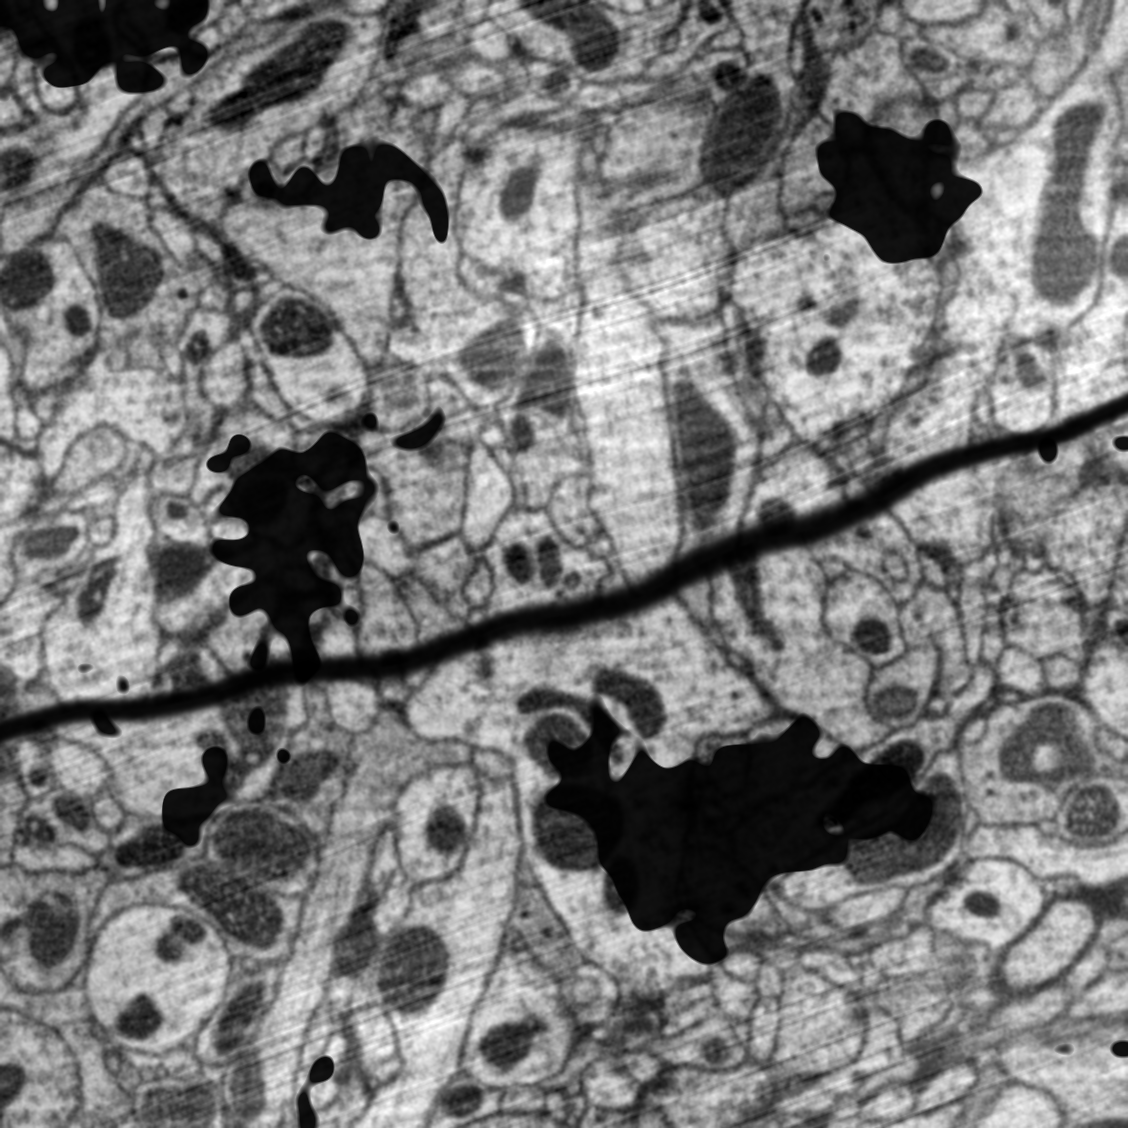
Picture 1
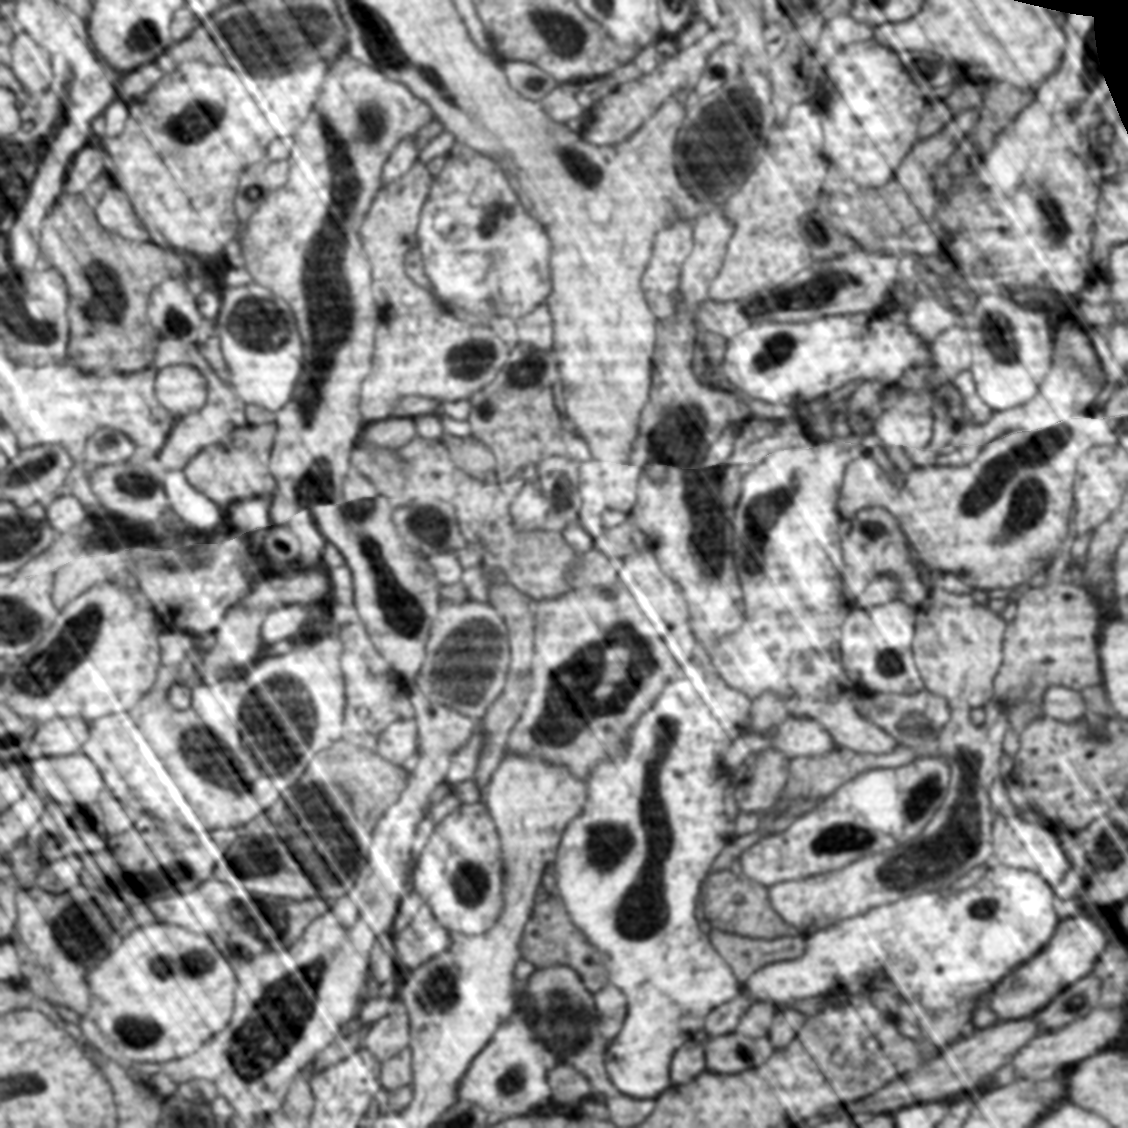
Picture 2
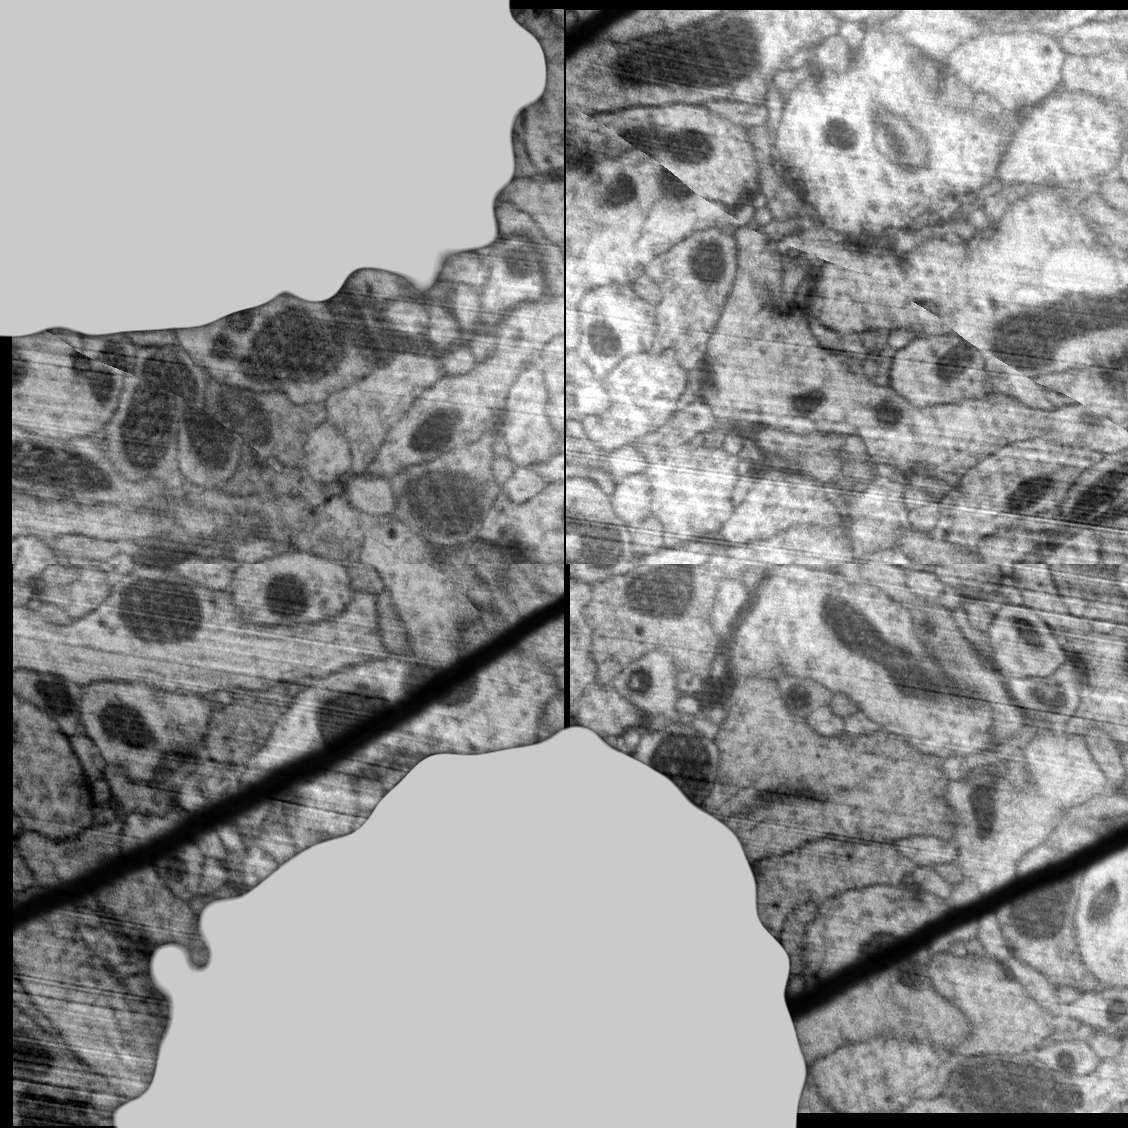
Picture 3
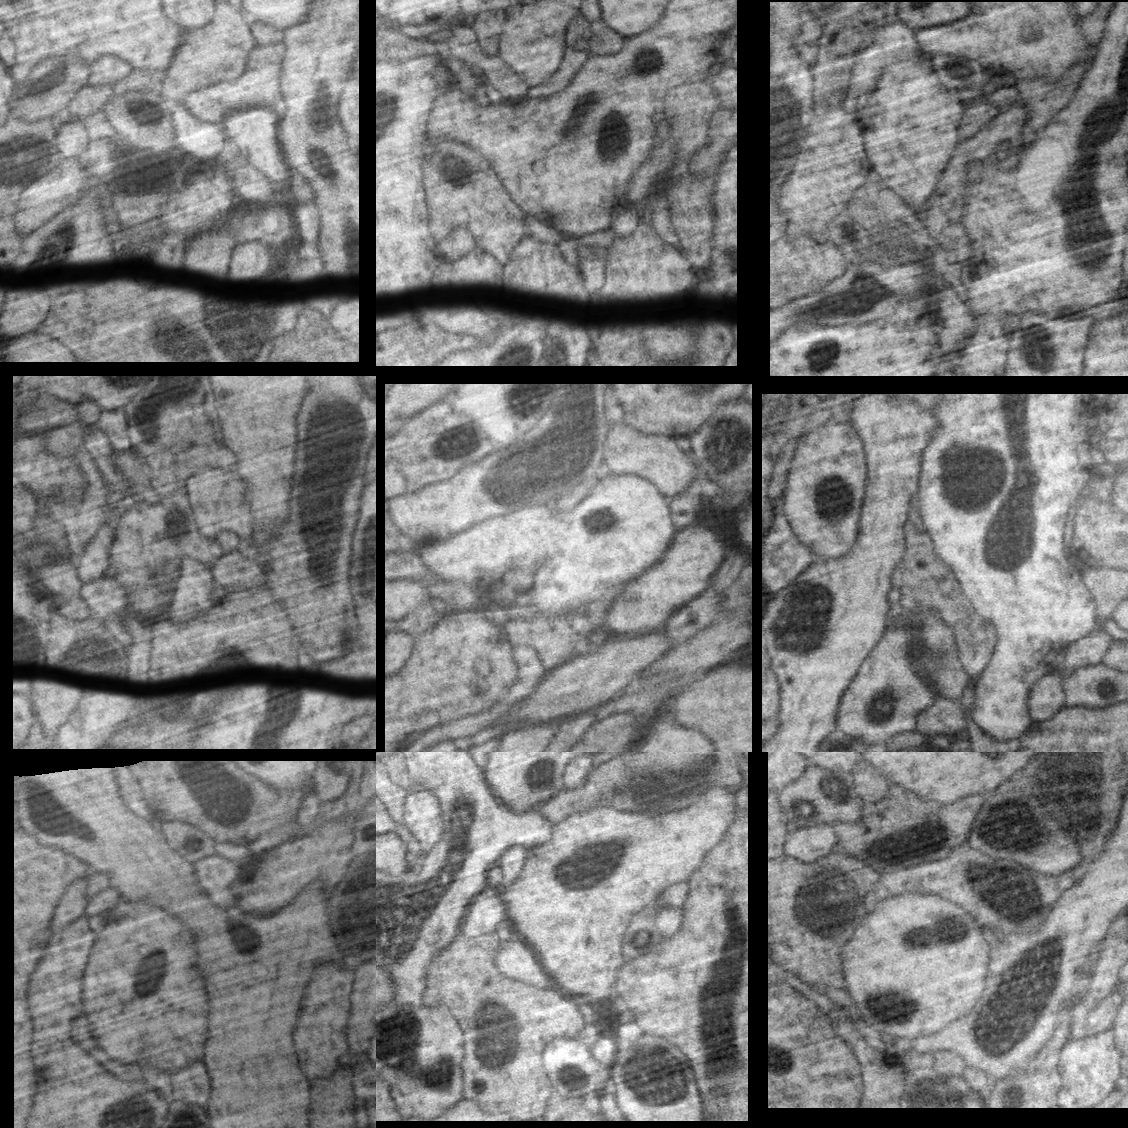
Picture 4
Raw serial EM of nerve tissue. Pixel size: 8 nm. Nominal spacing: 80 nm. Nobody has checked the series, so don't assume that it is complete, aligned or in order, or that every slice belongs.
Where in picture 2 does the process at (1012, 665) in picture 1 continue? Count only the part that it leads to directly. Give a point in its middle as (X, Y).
(1063, 704)

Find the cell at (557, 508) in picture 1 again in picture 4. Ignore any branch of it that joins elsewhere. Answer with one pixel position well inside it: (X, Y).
(218, 497)

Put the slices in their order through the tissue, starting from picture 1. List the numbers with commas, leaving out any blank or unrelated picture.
1, 3, 4, 2

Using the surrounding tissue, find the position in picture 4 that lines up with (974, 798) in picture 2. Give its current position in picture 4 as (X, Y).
(588, 397)

